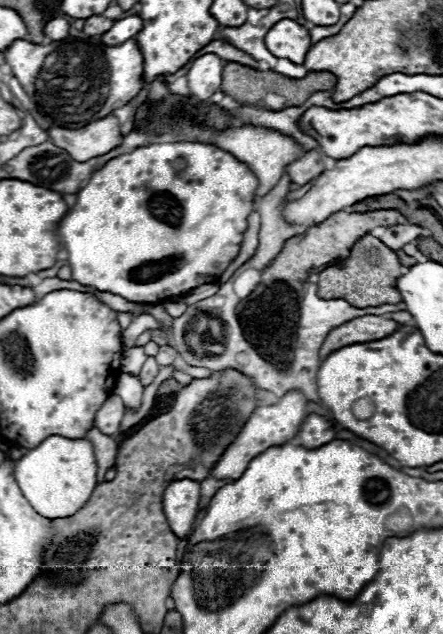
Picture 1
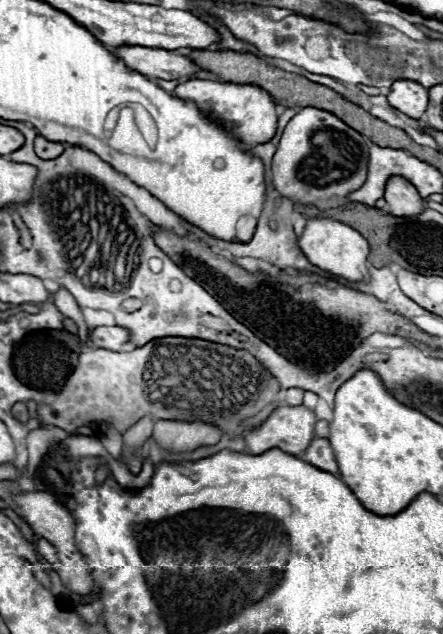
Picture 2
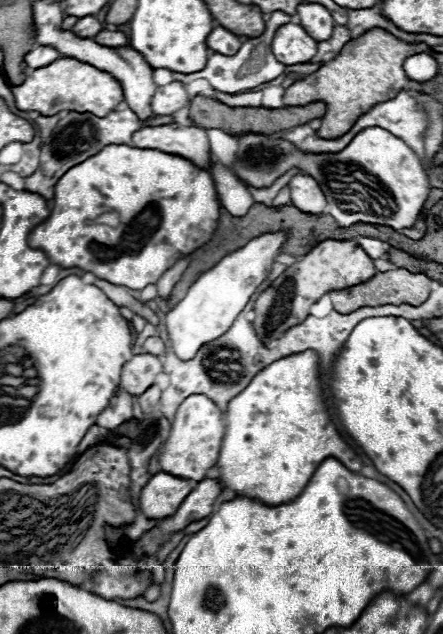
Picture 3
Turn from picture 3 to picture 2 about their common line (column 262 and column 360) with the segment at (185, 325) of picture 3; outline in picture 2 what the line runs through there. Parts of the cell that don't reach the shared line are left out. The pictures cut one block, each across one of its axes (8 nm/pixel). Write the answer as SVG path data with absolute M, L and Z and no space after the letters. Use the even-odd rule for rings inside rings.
M312 216L312 218L306 218L306 226L304 226L304 232L302 236L298 238L298 246L300 250L306 254L306 258L330 272L330 274L336 274L336 276L342 276L350 282L360 282L360 280L368 280L368 242L366 238L356 232L354 228L334 220L334 218L322 218L322 216Z

